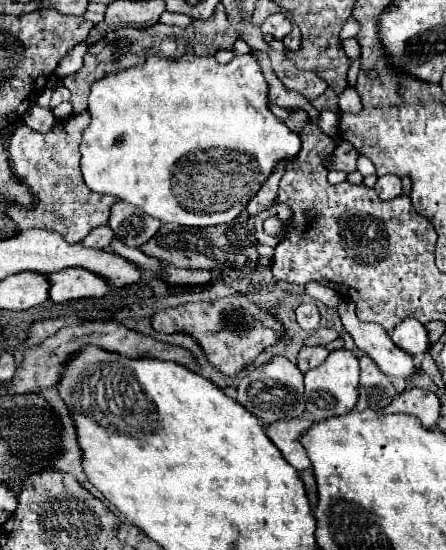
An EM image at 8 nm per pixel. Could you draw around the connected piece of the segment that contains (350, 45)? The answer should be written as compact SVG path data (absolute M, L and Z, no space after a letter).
M354 37L354 39L344 39L344 41L342 41L342 49L344 49L344 53L348 55L350 61L354 61L354 59L360 57L360 45L358 45L356 37Z

